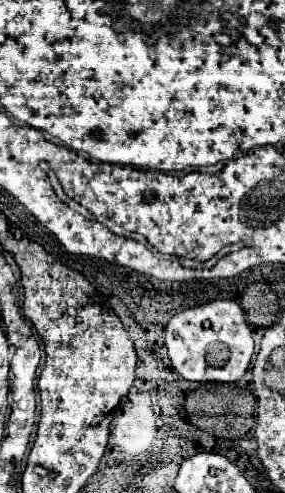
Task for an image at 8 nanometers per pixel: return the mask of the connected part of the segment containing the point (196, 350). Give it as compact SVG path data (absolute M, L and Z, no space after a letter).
M213 300L175 314L165 328L165 346L173 368L191 382L237 382L253 356L253 330L235 300Z

